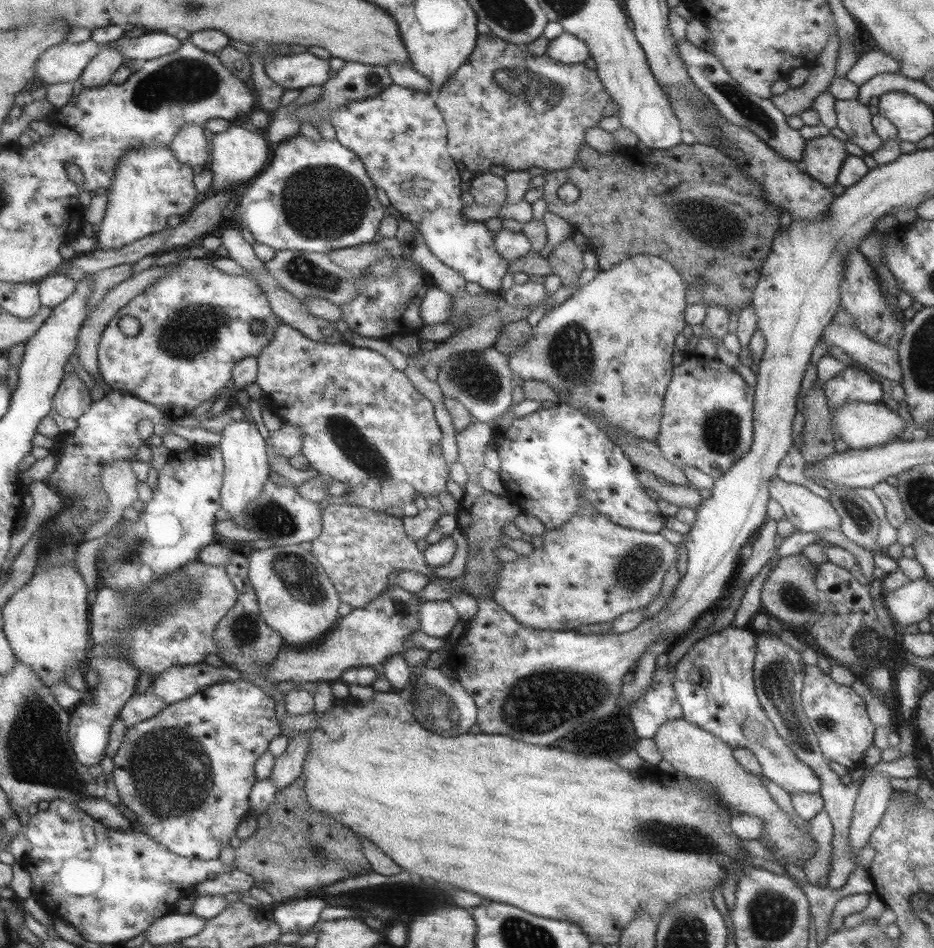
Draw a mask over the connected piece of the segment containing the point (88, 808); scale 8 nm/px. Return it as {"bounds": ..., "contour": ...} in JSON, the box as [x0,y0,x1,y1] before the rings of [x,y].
{"bounds":[75,798,131,831],"contour":[[[84,798],[75,800],[78,807],[84,810],[93,820],[101,822],[108,828],[119,831],[131,831],[131,822],[123,816],[115,805],[104,798]]]}

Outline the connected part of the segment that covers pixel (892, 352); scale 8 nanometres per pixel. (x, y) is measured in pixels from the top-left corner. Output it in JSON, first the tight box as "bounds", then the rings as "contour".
{"bounds":[819,322,902,382],"contour":[[[831,322],[824,328],[819,342],[827,348],[840,348],[853,361],[869,369],[874,377],[901,382],[902,372],[897,350],[867,338],[857,328]]]}

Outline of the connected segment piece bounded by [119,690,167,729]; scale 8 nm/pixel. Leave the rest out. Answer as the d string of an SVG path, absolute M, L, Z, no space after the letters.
M151 691L144 694L136 694L131 696L121 711L119 712L119 720L125 724L125 728L131 728L133 724L142 722L155 716L155 714L163 711L167 704L163 704L163 700L159 700L157 696L153 696Z

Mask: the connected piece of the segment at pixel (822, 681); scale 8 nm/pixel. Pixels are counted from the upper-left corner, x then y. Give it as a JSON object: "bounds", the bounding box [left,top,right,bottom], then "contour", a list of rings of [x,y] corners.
{"bounds":[801,664,875,770],"contour":[[[803,664],[801,706],[807,722],[826,760],[831,760],[847,770],[862,767],[863,752],[871,746],[875,726],[865,713],[865,703],[851,687],[836,684],[817,665]]]}

